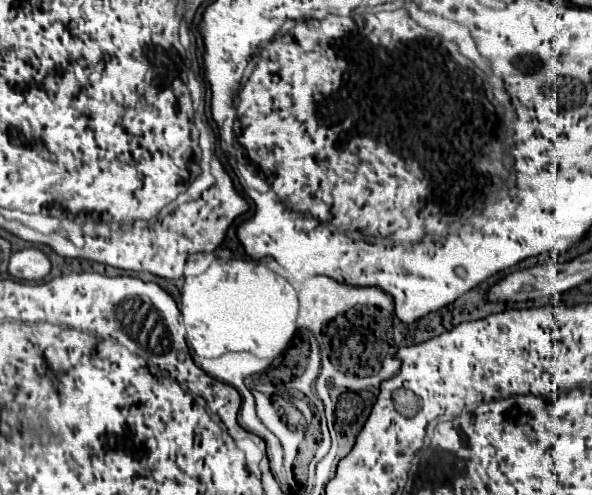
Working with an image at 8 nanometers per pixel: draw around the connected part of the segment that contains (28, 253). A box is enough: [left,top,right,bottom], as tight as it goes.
[8,248,50,280]

